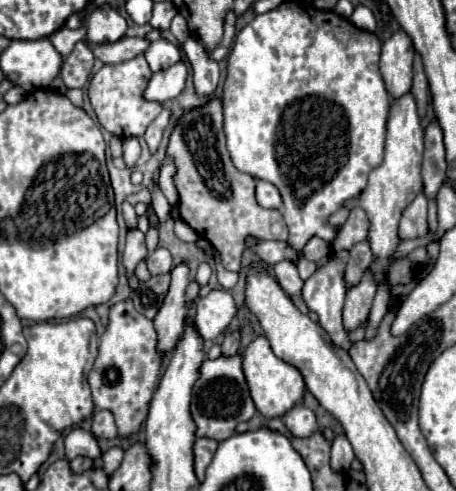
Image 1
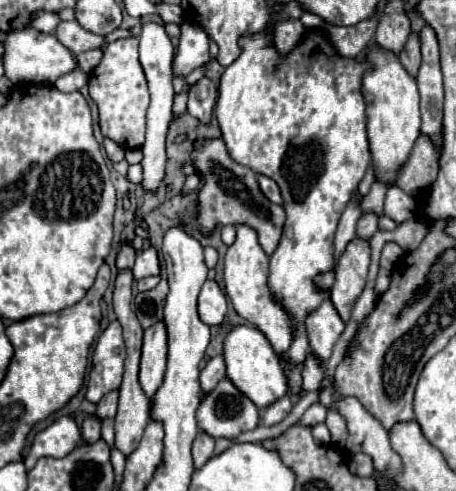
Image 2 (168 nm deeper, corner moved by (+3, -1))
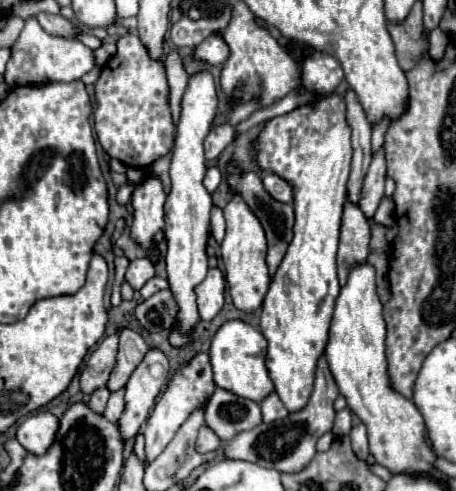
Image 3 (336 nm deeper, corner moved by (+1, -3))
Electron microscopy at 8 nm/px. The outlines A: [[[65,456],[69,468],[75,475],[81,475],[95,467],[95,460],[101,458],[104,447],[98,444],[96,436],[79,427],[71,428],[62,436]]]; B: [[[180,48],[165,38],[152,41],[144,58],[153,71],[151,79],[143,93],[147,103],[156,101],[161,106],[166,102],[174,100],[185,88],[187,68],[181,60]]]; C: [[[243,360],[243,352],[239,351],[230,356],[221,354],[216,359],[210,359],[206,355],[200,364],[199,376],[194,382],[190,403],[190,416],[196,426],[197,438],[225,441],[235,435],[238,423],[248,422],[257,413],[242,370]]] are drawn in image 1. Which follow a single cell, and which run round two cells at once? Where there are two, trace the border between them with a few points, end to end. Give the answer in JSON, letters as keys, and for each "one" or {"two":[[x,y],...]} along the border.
{"A":{"two":[[68,461],[75,456],[81,455],[90,458],[94,462]]},"B":{"two":[[181,60],[167,68],[153,72]]},"C":"one"}

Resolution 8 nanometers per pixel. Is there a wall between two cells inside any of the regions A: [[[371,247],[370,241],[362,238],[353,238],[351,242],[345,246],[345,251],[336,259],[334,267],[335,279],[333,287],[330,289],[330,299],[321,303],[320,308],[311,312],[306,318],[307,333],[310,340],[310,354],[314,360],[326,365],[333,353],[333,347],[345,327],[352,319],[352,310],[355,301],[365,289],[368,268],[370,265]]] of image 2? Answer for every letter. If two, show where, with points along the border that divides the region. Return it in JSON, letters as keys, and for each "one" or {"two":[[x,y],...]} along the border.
{"A":{"two":[[330,298],[337,314],[346,323]]}}

